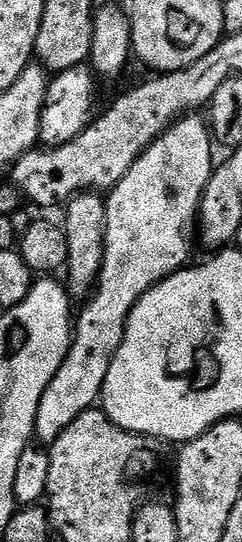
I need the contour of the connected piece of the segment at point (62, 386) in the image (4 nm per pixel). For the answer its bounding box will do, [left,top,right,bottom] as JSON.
[35,115,213,442]

